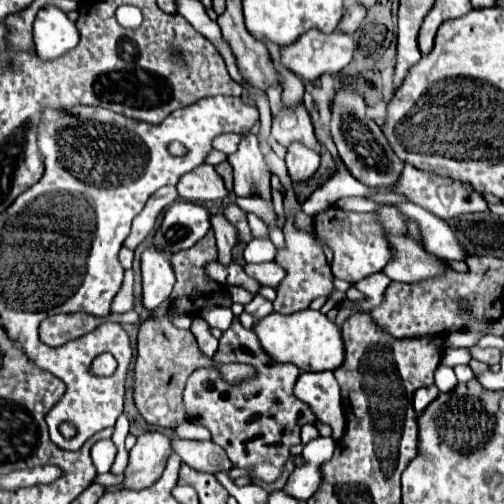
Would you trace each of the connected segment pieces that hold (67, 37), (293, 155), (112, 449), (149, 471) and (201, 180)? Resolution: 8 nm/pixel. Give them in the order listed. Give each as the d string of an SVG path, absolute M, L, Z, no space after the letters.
M47 6L41 8L35 18L33 38L35 38L37 54L43 60L51 62L79 44L79 30L75 22L67 18L65 12L61 12L55 6Z
M293 142L287 148L285 162L287 162L287 168L289 168L291 180L303 182L303 180L311 178L315 174L315 170L319 168L319 152L301 144L301 142Z
M101 440L91 448L91 458L99 474L111 470L115 456L117 456L117 446L111 440Z
M145 432L137 438L137 444L133 446L133 450L129 452L129 464L125 468L125 488L135 488L135 490L143 490L151 484L155 484L167 464L167 458L173 454L173 440L169 436L165 436L163 432Z
M203 164L197 170L187 172L177 184L179 196L191 202L207 202L207 200L223 200L227 190L223 186L221 176L215 172L213 166Z

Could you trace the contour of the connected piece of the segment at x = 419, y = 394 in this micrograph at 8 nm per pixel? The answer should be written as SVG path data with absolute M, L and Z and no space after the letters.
M427 386L427 388L419 388L413 396L413 406L415 406L415 412L421 414L421 410L431 402L431 398L435 398L439 394L437 386Z

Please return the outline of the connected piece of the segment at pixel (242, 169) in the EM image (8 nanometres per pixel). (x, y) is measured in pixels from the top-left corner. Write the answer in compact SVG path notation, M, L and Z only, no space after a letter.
M247 132L241 136L239 150L229 156L229 164L233 166L233 178L235 178L233 192L237 196L241 198L259 196L269 204L273 202L271 172L263 160L255 134Z

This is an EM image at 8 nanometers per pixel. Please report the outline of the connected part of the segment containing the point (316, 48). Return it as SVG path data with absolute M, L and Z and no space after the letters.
M313 28L313 30L307 30L307 34L301 34L299 40L293 42L291 46L281 48L281 64L287 66L289 70L293 70L299 78L317 80L325 72L339 74L351 62L353 50L355 50L353 34L343 34L341 30L335 30L331 34L323 34Z

